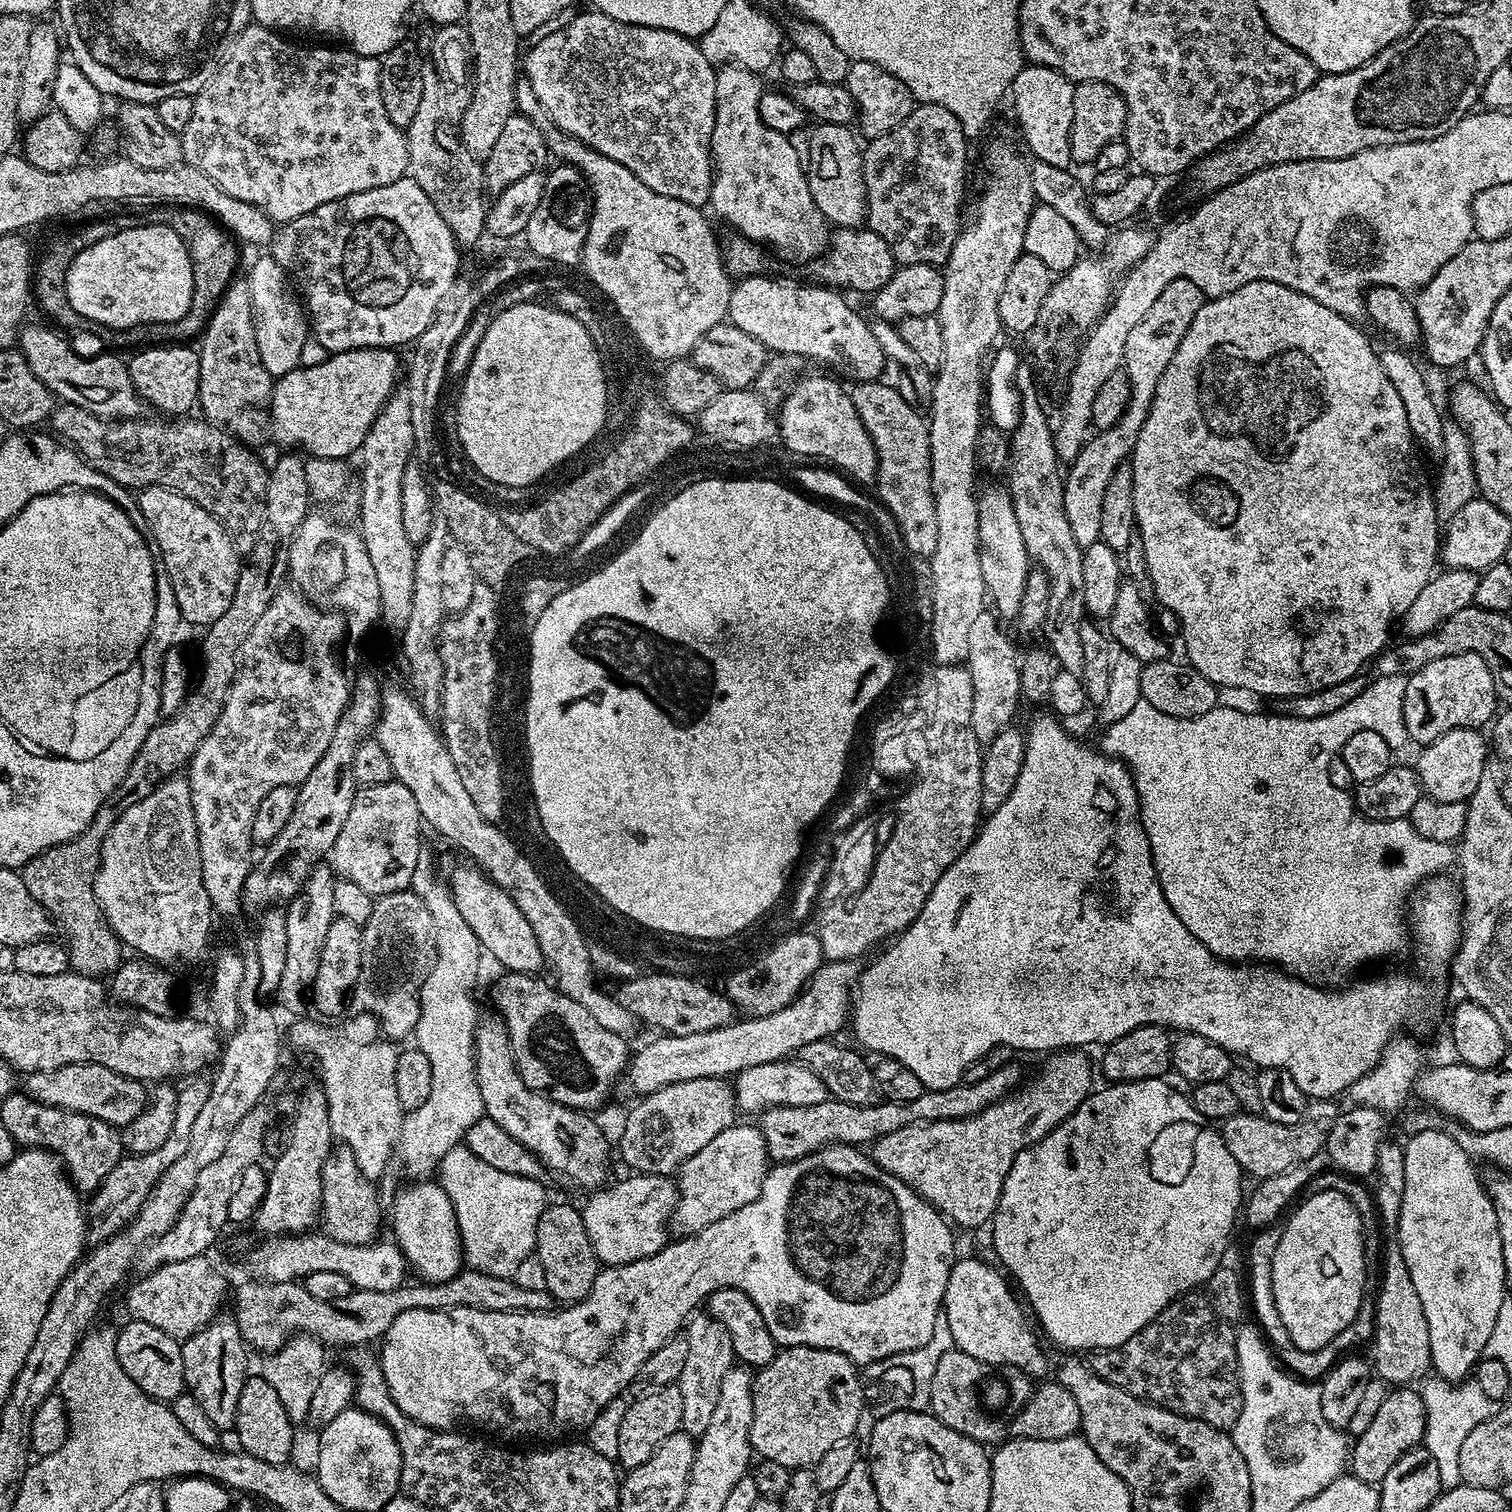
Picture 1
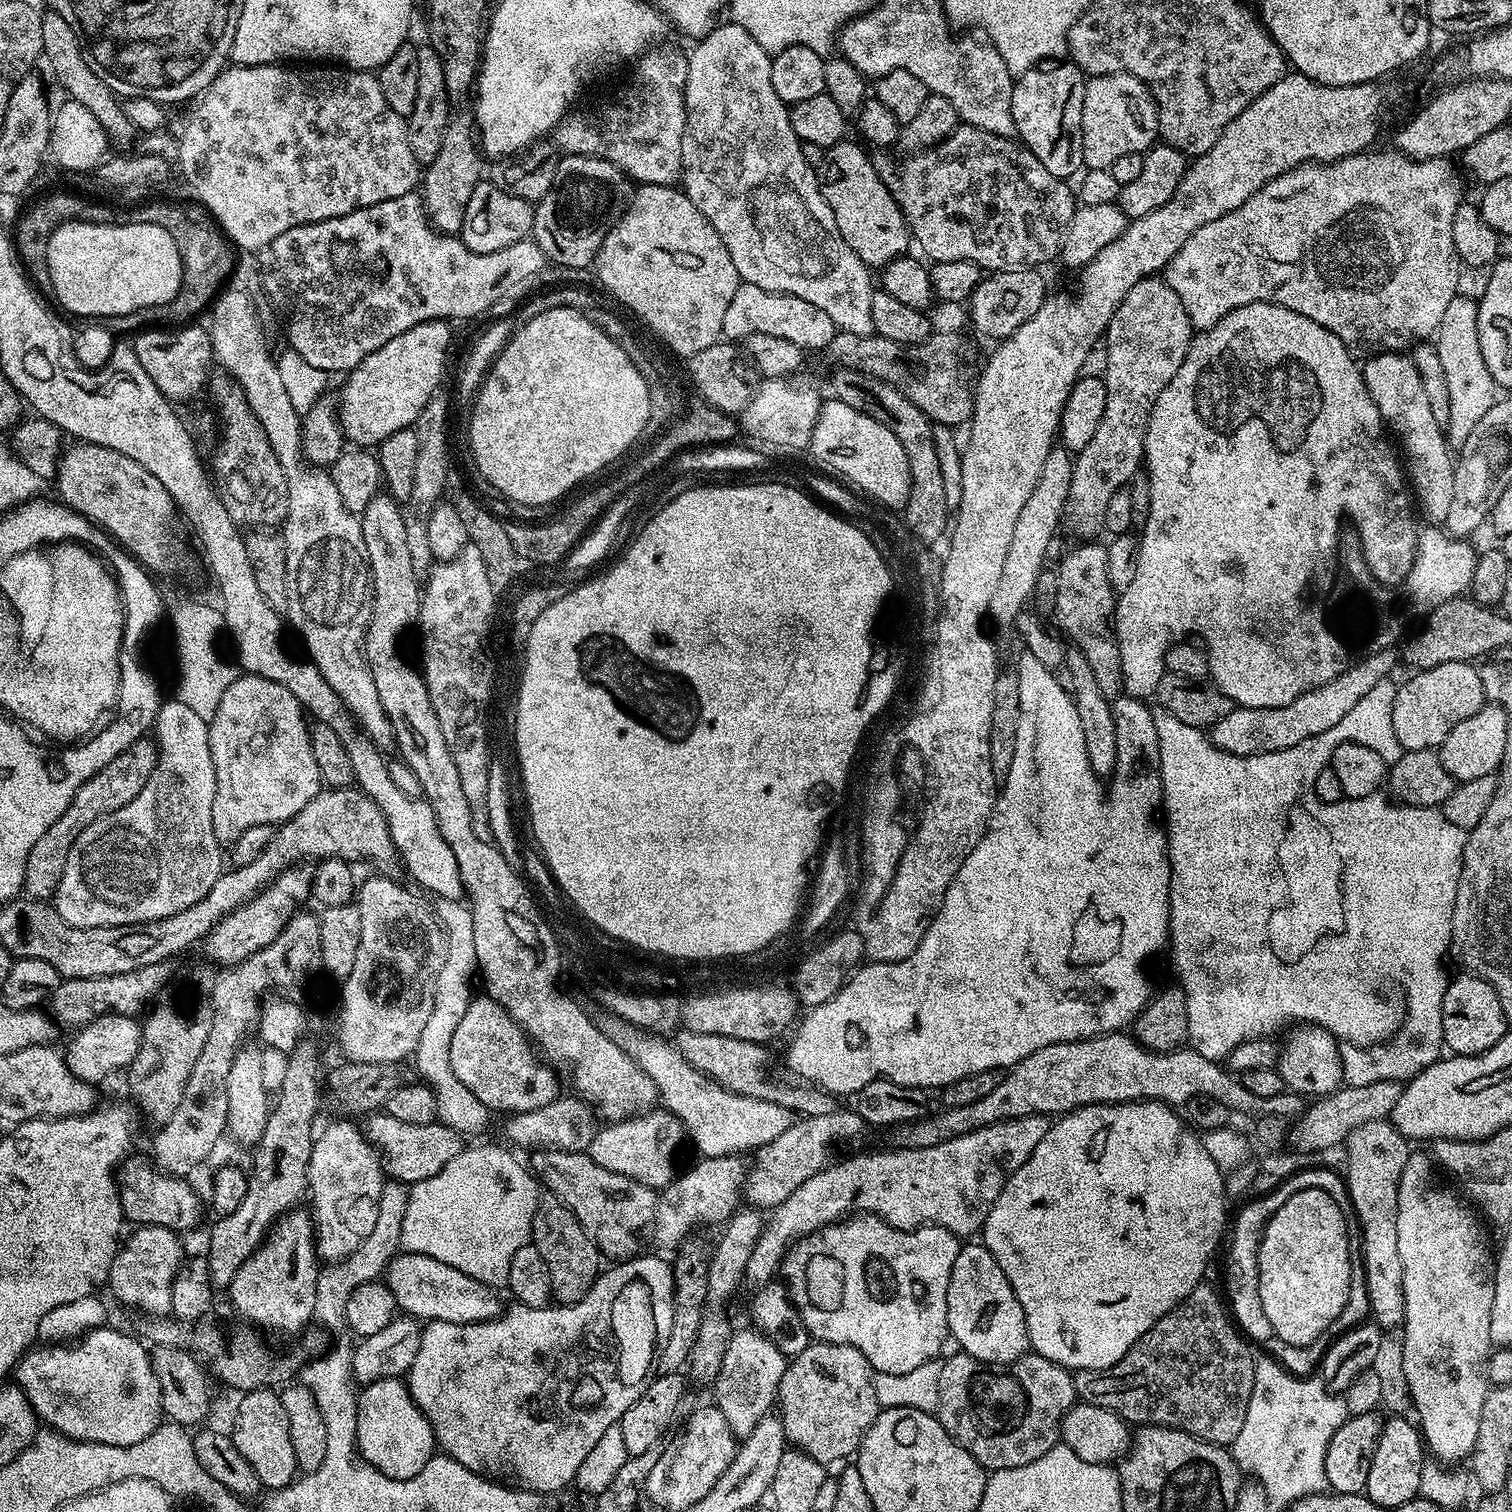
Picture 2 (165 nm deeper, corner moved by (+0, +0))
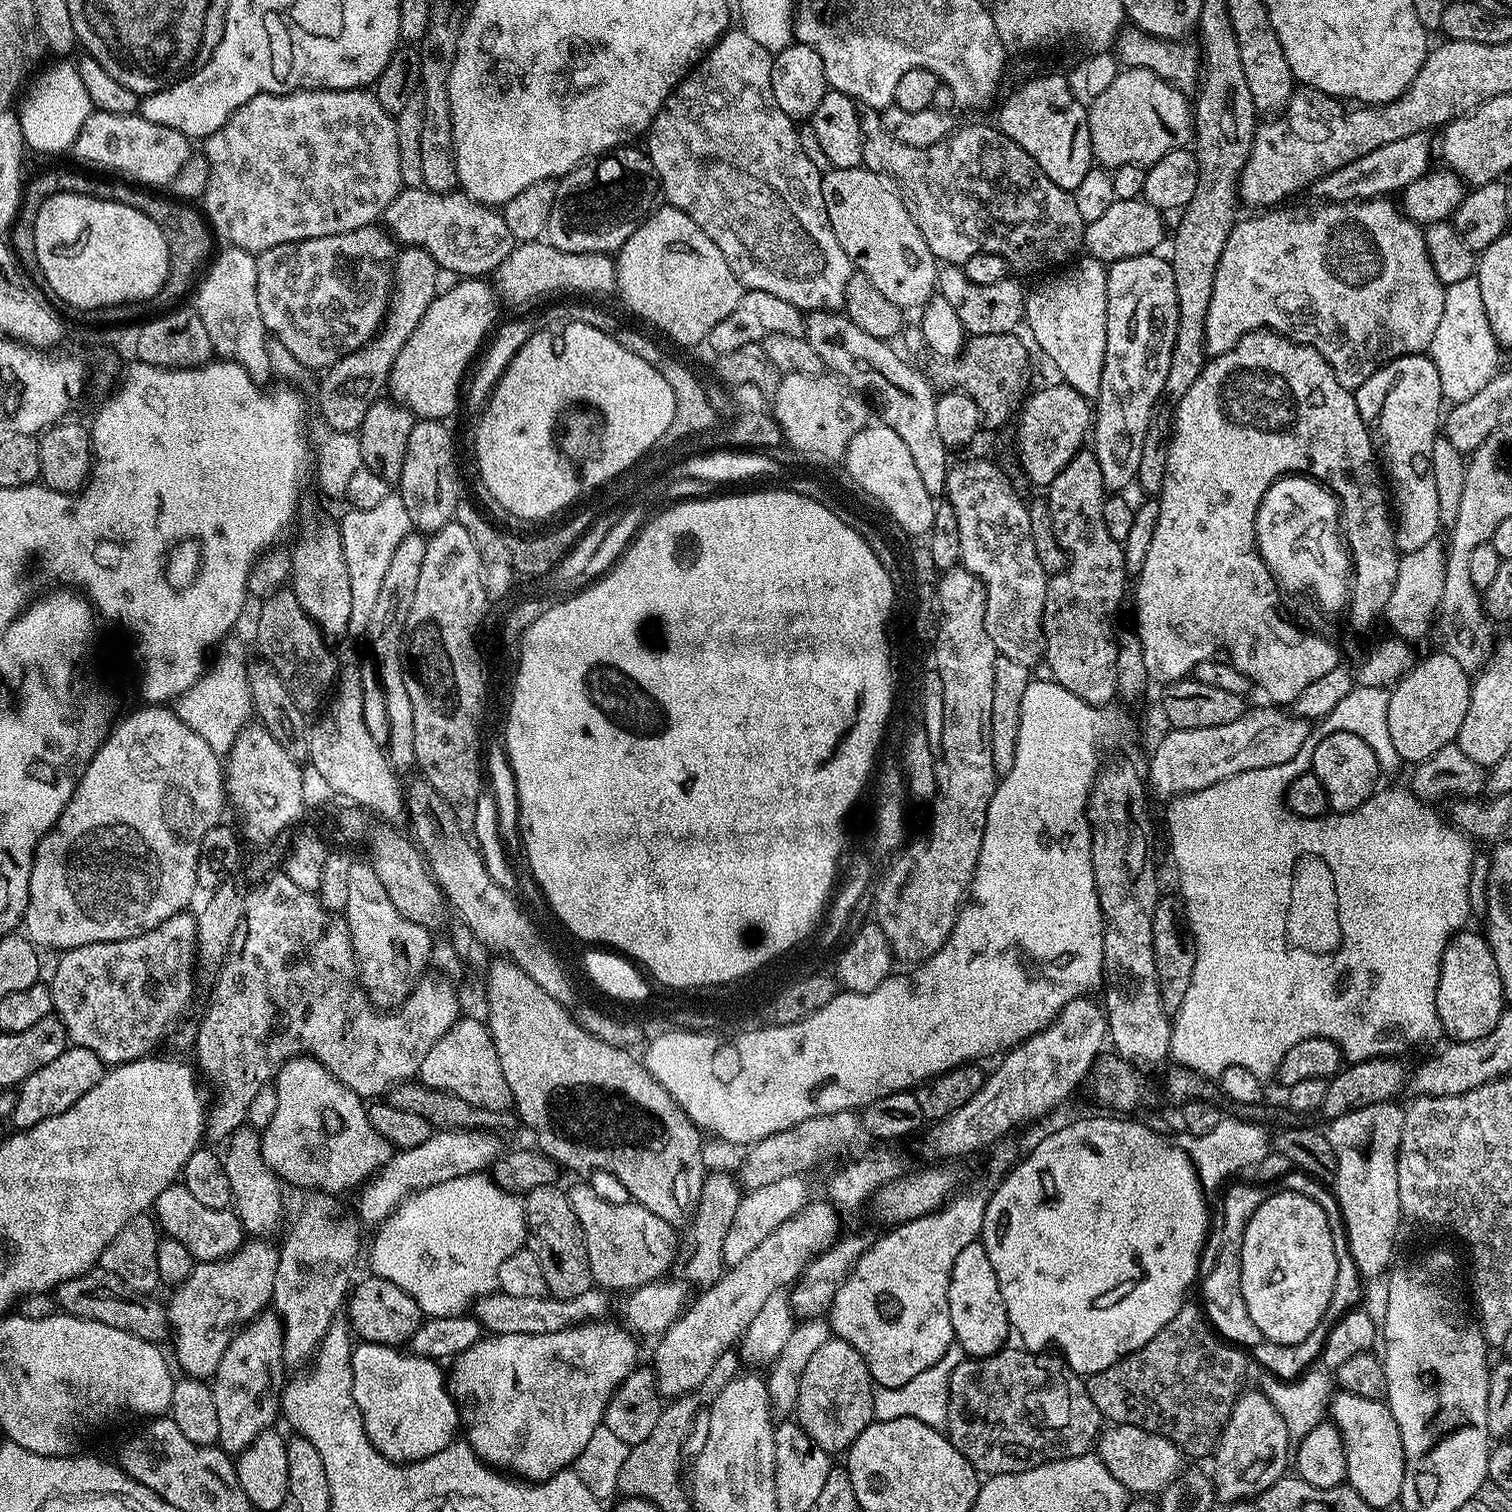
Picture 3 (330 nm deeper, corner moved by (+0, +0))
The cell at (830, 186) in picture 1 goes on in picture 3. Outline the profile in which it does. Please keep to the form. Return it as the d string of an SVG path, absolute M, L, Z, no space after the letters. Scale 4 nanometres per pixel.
M863 166L859 168L834 168L830 167L827 172L820 177L822 182L822 202L826 202L826 214L830 218L830 226L834 230L834 238L838 238L838 246L842 246L842 250L846 250L846 254L850 258L853 269L862 274L866 274L866 278L870 278L870 282L874 282L874 286L882 293L889 302L894 302L894 306L905 310L923 309L930 297L938 288L938 261L936 255L930 250L930 246L926 246L926 242L922 238L922 234L918 230L918 226L914 226L914 218L910 218L910 214L906 210L906 206L902 206L902 202L898 198L896 189L891 187L883 176L874 174L868 168Z

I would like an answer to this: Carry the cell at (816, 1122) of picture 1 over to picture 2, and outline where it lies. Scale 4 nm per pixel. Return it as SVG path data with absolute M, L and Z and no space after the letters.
M1121 1030L1108 1032L1104 1036L1091 1036L1088 1040L1071 1040L1042 1046L1042 1050L1026 1054L1026 1058L1022 1058L1007 1069L1001 1075L998 1086L994 1086L994 1091L986 1094L986 1098L981 1098L970 1106L944 1108L937 1116L929 1114L922 1120L911 1120L908 1124L901 1124L893 1131L896 1133L893 1134L891 1143L898 1148L938 1146L951 1136L961 1136L996 1124L1000 1120L1013 1120L1019 1116L1053 1114L1052 1112L1063 1114L1091 1104L1130 1104L1133 1100L1158 1100L1169 1106L1177 1106L1176 1104L1184 1106L1195 1096L1209 1096L1222 1102L1222 1106L1226 1106L1229 1113L1249 1112L1252 1118L1276 1116L1288 1122L1303 1116L1306 1111L1305 1097L1299 1092L1285 1090L1274 1094L1274 1098L1258 1098L1258 1094L1250 1094L1250 1090L1246 1090L1246 1086L1227 1067L1210 1058L1202 1058L1202 1054L1198 1054L1191 1046L1175 1048L1173 1052L1151 1052L1149 1048L1143 1048L1135 1036Z

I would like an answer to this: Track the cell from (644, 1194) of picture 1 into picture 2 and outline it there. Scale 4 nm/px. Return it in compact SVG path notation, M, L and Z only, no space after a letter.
M709 1156L697 1161L689 1172L684 1172L681 1176L679 1173L671 1184L659 1193L656 1216L650 1225L650 1236L652 1232L653 1238L664 1248L675 1249L681 1241L688 1238L683 1236L690 1235L700 1223L727 1221L741 1203L746 1164L743 1164L740 1156Z

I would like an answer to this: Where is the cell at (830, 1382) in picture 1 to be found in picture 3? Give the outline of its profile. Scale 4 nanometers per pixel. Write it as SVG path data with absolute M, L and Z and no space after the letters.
M830 1338L810 1357L810 1362L806 1366L806 1371L802 1374L802 1386L798 1390L798 1402L796 1403L795 1419L814 1438L818 1446L822 1446L829 1454L843 1453L852 1447L852 1443L866 1430L866 1426L873 1423L872 1414L872 1393L874 1391L874 1381L862 1354L854 1350L854 1346L847 1344L845 1340Z

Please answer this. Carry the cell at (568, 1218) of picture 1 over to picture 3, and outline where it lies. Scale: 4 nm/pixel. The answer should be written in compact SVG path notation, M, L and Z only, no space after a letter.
M555 1183L530 1189L523 1197L524 1217L528 1227L526 1246L542 1262L542 1274L546 1274L548 1292L558 1300L578 1298L594 1286L590 1274L588 1243L584 1240L584 1231L568 1201L567 1191L558 1188Z

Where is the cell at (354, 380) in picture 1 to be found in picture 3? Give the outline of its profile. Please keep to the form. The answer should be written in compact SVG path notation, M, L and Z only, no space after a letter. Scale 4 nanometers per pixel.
M460 278L455 283L453 288L448 288L445 292L443 289L432 299L426 314L422 314L422 322L418 322L418 330L414 330L414 334L410 334L406 346L402 346L402 350L394 358L394 364L388 372L386 388L391 397L397 403L412 409L412 415L421 420L444 422L449 419L447 416L455 414L456 406L458 410L458 405L462 400L462 385L466 380L464 371L467 370L468 363L472 359L471 364L477 359L486 337L493 331L494 325L497 323L496 304L498 305L498 297L495 287L487 279Z

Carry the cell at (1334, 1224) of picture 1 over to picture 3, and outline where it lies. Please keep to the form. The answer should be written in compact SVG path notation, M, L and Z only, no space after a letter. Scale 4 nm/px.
M1273 1191L1262 1202L1262 1206L1258 1206L1258 1210L1254 1210L1250 1222L1246 1222L1246 1230L1242 1234L1242 1250L1239 1252L1238 1258L1242 1262L1242 1298L1246 1302L1246 1310L1250 1313L1250 1319L1253 1320L1254 1326L1258 1326L1261 1337L1267 1343L1269 1340L1272 1346L1297 1344L1310 1338L1310 1334L1314 1334L1314 1330L1320 1327L1322 1318L1330 1306L1330 1294L1334 1294L1334 1278L1338 1275L1338 1258L1334 1254L1334 1238L1330 1234L1328 1212L1322 1210L1322 1206L1318 1202L1297 1192Z

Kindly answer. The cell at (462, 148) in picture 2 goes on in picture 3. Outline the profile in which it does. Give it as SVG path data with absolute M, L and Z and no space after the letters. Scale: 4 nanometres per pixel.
M423 246L405 247L397 255L394 261L392 294L388 297L384 323L372 339L331 364L321 375L324 377L320 380L319 419L332 431L355 433L362 426L362 418L366 418L366 410L370 410L373 402L385 391L394 358L402 350L402 346L406 346L410 334L418 330L422 314L426 314L430 302L438 294L436 272L438 273L438 265Z

